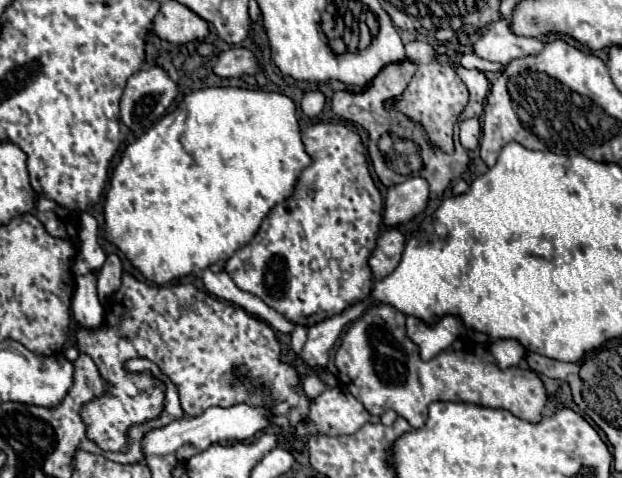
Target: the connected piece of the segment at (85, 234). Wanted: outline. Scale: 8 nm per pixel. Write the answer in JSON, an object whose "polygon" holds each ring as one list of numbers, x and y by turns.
{"polygon":[[83,212,79,216,80,228,78,237,80,239,80,252,75,258,73,270,75,274,95,274,101,270,101,266,106,261,106,254,97,242,98,224,96,219,88,212]]}

